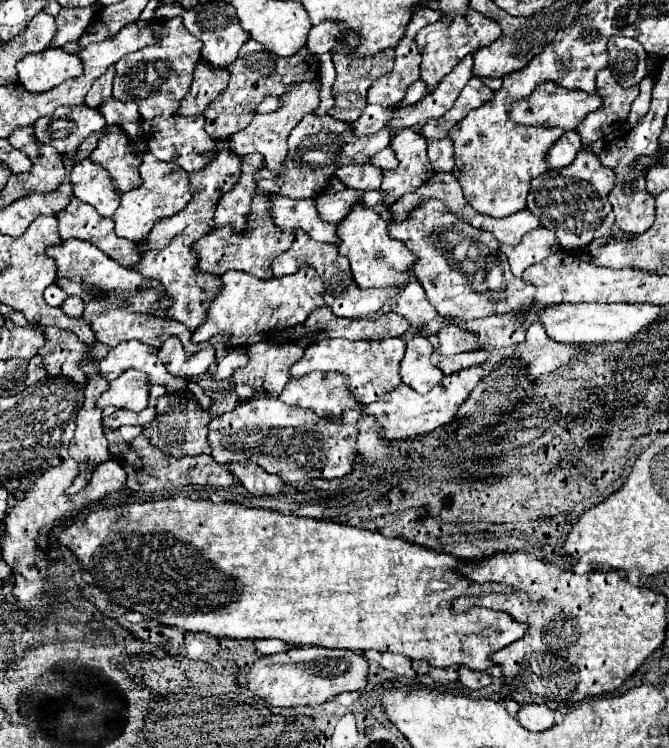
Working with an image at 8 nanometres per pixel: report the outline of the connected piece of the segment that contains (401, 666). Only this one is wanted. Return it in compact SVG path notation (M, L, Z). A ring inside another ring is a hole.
M385 652L383 654L383 660L381 660L381 666L385 670L391 670L395 672L397 676L403 676L403 678L415 678L415 672L411 668L411 660L401 656L401 654L389 654Z

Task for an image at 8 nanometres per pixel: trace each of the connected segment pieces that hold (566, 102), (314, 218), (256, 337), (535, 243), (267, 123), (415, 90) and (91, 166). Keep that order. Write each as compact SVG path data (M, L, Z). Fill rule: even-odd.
M545 82L535 90L535 94L531 94L531 98L523 102L515 102L515 106L511 106L511 120L519 124L529 124L529 126L563 126L565 130L575 130L591 110L597 110L601 106L601 102L603 98L599 96L583 94L581 90L577 92L563 90L553 82Z
M273 198L271 212L279 228L303 228L303 232L307 232L317 242L329 242L335 246L341 244L337 226L319 218L313 200L295 202L289 198Z
M303 266L283 278L273 278L273 282L257 282L255 276L237 270L229 270L221 278L223 288L211 304L205 322L193 332L193 342L205 342L215 334L231 334L231 346L265 342L271 334L303 324L313 310L325 306L325 284L311 266Z
M549 228L529 230L517 246L501 244L499 248L509 258L511 272L515 276L521 276L529 266L543 262L545 258L549 258L551 254L561 250L559 240L555 236L555 230L549 230Z
M303 82L303 84L295 86L289 94L281 96L283 106L277 112L273 112L273 114L257 114L243 132L235 134L235 138L229 140L231 150L237 156L259 152L265 158L265 164L269 166L269 170L279 170L283 158L287 156L287 136L289 136L289 132L295 128L295 124L301 122L301 118L305 114L313 112L319 106L319 88L321 88L321 82Z
M417 80L409 90L407 90L407 96L403 98L403 102L401 104L415 104L415 102L419 102L421 98L425 96L425 84L423 84L423 80Z
M87 158L73 166L70 180L73 194L79 200L91 204L101 216L113 216L121 196L113 190L113 182L107 178L104 168Z

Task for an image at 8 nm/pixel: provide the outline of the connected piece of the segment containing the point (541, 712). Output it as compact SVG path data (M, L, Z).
M527 704L519 708L517 720L521 722L523 728L531 730L531 732L541 732L541 730L549 730L555 724L553 712L545 706L545 704Z

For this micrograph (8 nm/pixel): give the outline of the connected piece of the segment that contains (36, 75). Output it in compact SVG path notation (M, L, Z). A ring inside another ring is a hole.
M47 48L37 54L27 54L19 64L19 82L29 92L47 92L53 86L83 74L79 56L67 54L61 48Z

